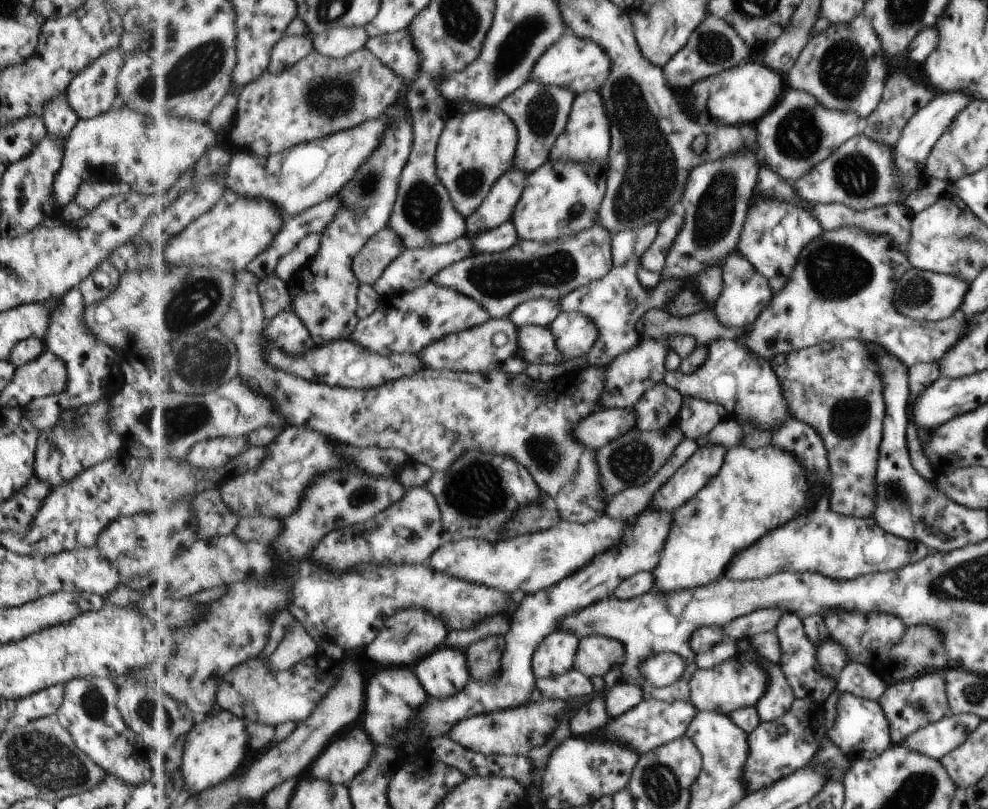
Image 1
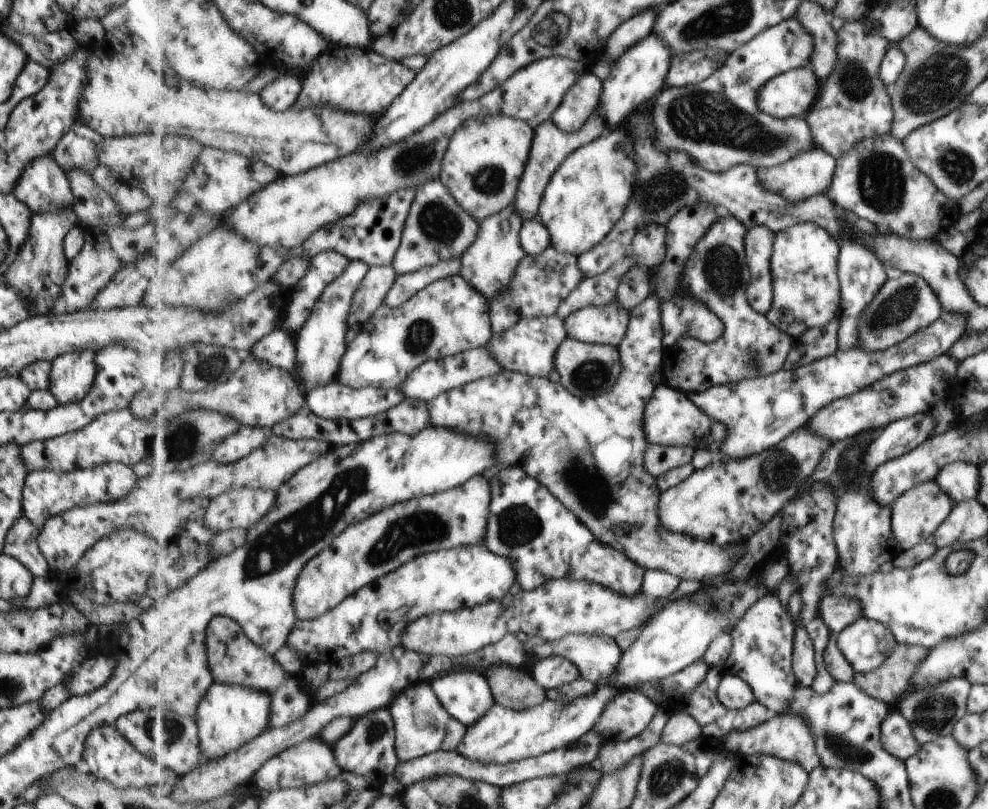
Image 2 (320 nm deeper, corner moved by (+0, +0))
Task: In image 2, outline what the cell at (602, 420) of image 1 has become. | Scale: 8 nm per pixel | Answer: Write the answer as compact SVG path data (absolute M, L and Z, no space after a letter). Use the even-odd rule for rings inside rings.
M658 384L654 397L646 406L646 435L649 444L672 447L694 446L699 450L709 450L714 456L719 456L722 446L730 434L729 427L722 422L715 422L714 418L707 416L700 406L691 400L688 393Z

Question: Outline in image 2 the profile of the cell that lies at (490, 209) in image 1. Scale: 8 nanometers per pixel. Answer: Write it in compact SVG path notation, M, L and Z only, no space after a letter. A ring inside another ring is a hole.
M515 205L501 213L486 218L480 224L478 240L462 256L462 267L459 274L467 279L489 302L499 297L508 289L518 266L528 255L522 245L522 228L524 220Z

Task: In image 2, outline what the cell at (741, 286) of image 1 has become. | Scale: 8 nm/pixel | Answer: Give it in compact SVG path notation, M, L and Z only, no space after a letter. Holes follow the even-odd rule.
M756 226L750 228L746 236L746 257L747 264L752 272L752 281L749 285L747 294L751 304L761 314L767 315L772 310L774 303L774 284L775 280L772 275L772 256L774 251L774 242L777 233L768 228L768 226Z

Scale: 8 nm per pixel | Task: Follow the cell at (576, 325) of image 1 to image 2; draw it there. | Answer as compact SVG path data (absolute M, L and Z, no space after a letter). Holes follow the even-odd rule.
M618 300L605 306L590 306L578 310L564 320L568 336L586 343L618 347L626 337L632 314Z

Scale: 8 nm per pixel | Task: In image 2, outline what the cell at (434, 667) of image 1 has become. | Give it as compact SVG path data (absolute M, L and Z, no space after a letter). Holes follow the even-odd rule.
M479 670L441 674L431 684L449 714L468 727L481 721L496 703L488 678Z

